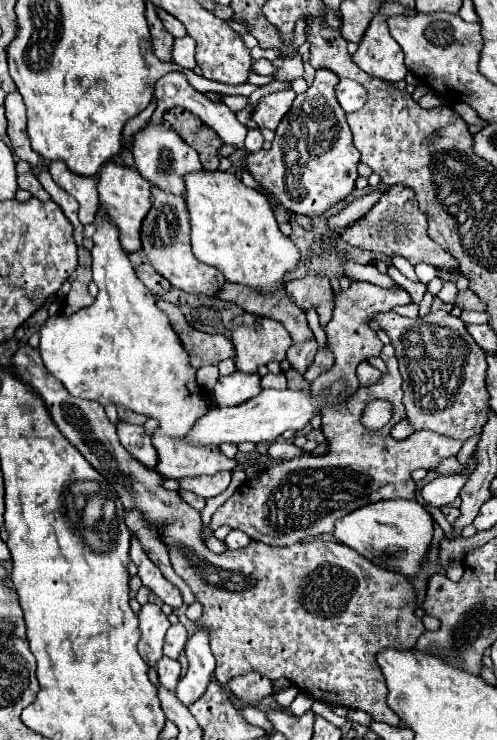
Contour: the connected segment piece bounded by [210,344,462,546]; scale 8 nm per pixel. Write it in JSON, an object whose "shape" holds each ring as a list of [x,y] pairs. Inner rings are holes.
{"shape":[[[386,344],[380,352],[380,358],[384,360],[388,372],[382,374],[382,378],[378,382],[374,382],[372,386],[366,388],[358,388],[352,394],[352,402],[348,402],[348,410],[332,410],[332,426],[346,426],[346,438],[332,438],[330,440],[330,450],[324,456],[306,456],[306,458],[296,458],[284,464],[278,464],[274,468],[266,468],[264,472],[260,472],[254,480],[246,480],[244,486],[238,486],[236,492],[214,512],[212,516],[212,530],[228,524],[236,530],[246,532],[250,538],[254,540],[262,540],[268,542],[270,546],[292,546],[296,542],[306,540],[308,536],[320,536],[324,532],[332,532],[334,530],[334,522],[338,518],[342,518],[344,514],[350,514],[352,510],[378,502],[378,500],[390,500],[390,498],[406,498],[406,500],[416,500],[416,486],[414,480],[410,478],[410,472],[414,472],[416,468],[434,468],[440,460],[448,458],[448,456],[456,456],[462,448],[460,440],[448,438],[448,436],[440,436],[436,432],[414,432],[412,436],[404,438],[404,440],[394,440],[390,436],[390,430],[406,416],[404,412],[404,404],[402,404],[402,378],[398,372],[398,362],[394,356],[394,346]],[[376,398],[384,398],[388,402],[394,404],[394,416],[392,420],[380,428],[380,430],[366,430],[360,424],[360,416],[364,406],[370,400]]]}

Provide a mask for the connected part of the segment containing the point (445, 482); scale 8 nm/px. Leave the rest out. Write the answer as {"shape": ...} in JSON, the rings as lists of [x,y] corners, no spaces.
{"shape":[[[474,453],[468,459],[468,466],[466,474],[460,474],[460,476],[441,476],[430,480],[428,484],[424,484],[422,490],[420,490],[424,502],[430,504],[430,506],[436,506],[436,508],[452,504],[458,498],[466,478],[470,477],[476,467]]]}

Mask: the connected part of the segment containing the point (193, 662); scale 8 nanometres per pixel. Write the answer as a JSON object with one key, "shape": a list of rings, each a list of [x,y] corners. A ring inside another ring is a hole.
{"shape":[[[192,636],[184,652],[188,656],[190,668],[188,668],[188,674],[180,680],[176,688],[176,696],[184,706],[190,706],[192,702],[196,702],[196,698],[204,694],[210,682],[210,676],[216,668],[216,662],[214,662],[214,656],[210,654],[208,640],[202,636]]]}

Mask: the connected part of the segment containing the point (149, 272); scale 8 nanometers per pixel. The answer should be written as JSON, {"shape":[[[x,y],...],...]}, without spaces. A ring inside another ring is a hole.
{"shape":[[[148,262],[136,266],[136,276],[144,282],[144,286],[146,286],[152,294],[162,296],[162,294],[166,294],[166,292],[170,290],[170,282],[166,282]]]}

